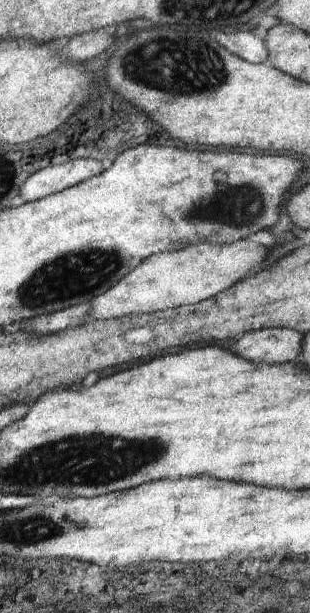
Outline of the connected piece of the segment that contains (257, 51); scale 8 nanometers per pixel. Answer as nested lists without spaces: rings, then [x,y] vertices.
[[[212,30],[212,38],[238,58],[249,63],[268,63],[268,50],[264,41],[257,37],[252,31],[240,30],[240,32],[220,32]]]

